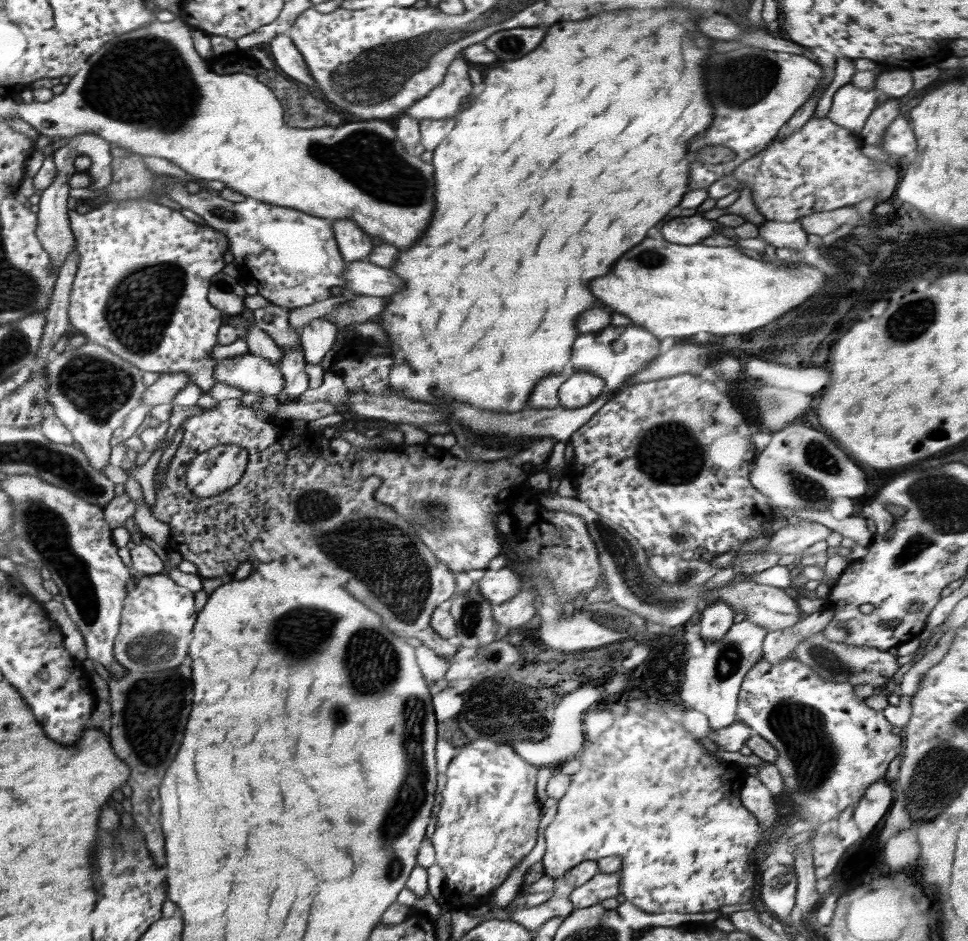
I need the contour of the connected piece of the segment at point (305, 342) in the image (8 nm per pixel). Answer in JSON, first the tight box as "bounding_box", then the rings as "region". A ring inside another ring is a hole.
{"bounding_box":[299,317,339,365],"region":[[[322,317],[303,326],[299,334],[307,364],[321,365],[331,358],[331,347],[339,334],[339,328]]]}

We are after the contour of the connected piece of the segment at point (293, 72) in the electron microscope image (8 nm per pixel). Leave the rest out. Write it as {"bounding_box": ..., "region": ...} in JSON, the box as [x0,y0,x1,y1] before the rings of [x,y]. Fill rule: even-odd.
{"bounding_box":[270,33,316,88],"region":[[[286,33],[275,36],[270,42],[270,48],[272,56],[274,56],[273,62],[280,70],[286,72],[288,76],[296,78],[298,82],[304,82],[310,88],[316,88],[315,80],[311,77],[304,57]]]}

